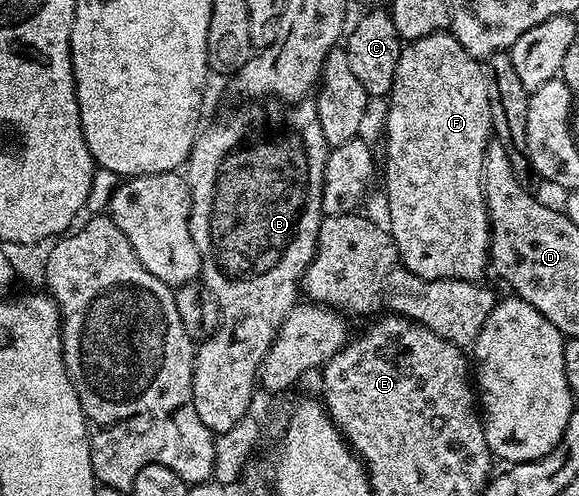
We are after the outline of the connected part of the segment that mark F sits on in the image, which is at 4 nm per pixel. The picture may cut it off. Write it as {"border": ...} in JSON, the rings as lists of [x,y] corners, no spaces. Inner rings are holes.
{"border":[[[446,30],[444,32],[436,32],[430,36],[424,36],[418,40],[410,40],[402,47],[401,57],[399,58],[399,66],[395,70],[395,82],[393,83],[393,89],[389,91],[387,97],[387,103],[389,103],[389,113],[385,116],[385,196],[389,199],[389,221],[387,221],[387,227],[390,232],[393,233],[393,240],[397,243],[397,249],[401,255],[401,262],[405,265],[405,268],[409,272],[419,274],[419,278],[427,278],[428,280],[476,280],[480,281],[481,276],[491,264],[491,245],[493,243],[493,233],[489,225],[489,206],[485,196],[485,151],[489,148],[489,142],[494,135],[493,130],[493,89],[491,87],[491,77],[487,71],[486,65],[482,63],[478,57],[472,56],[471,53],[466,50],[463,45],[460,44],[456,38],[454,38],[452,31]]]}

